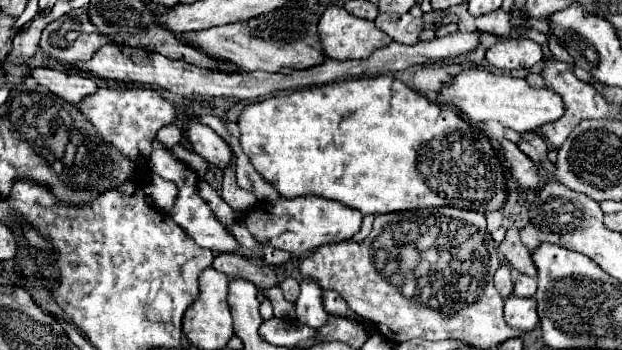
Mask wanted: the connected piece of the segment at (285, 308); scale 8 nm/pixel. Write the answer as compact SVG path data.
M279 287L263 289L263 295L265 295L265 299L271 301L273 311L275 311L275 317L279 317L279 319L293 319L293 317L295 317L295 305L289 303L289 301L283 297L283 293L281 293Z

